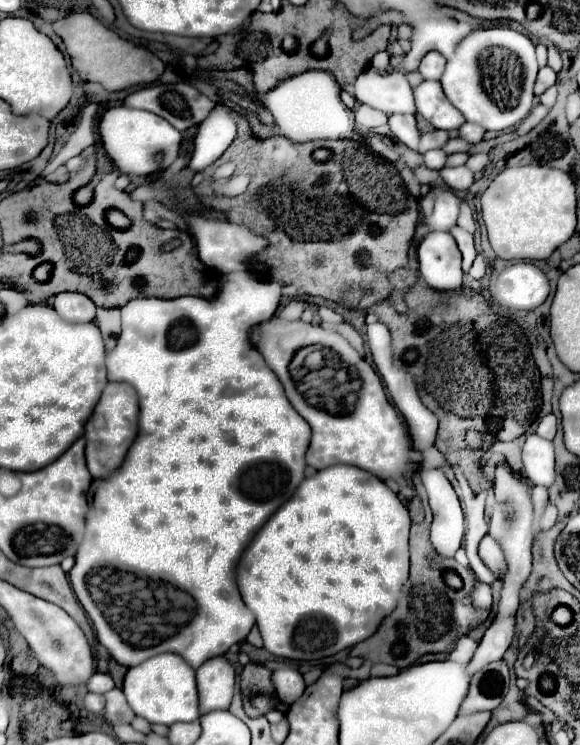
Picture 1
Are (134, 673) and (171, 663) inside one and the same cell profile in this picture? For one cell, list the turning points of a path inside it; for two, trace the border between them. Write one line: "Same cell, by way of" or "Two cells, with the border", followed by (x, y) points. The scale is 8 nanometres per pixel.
Same cell, by way of (152, 668)

